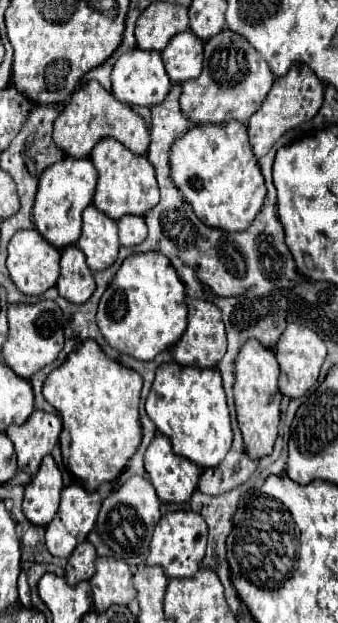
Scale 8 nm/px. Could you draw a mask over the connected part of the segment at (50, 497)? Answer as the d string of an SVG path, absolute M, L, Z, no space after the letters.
M49 455L41 461L39 471L25 485L25 497L23 497L25 517L33 525L45 527L57 513L61 489L63 489L61 471L57 469L53 457Z

